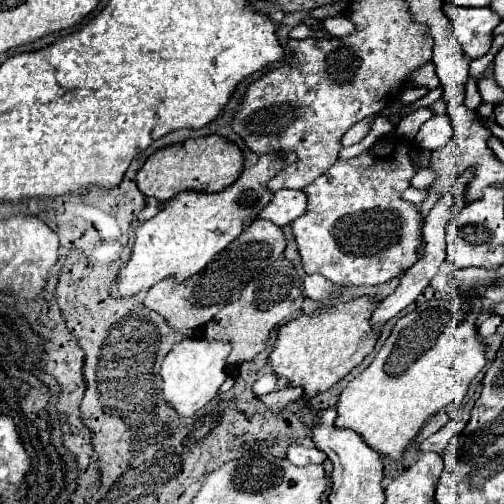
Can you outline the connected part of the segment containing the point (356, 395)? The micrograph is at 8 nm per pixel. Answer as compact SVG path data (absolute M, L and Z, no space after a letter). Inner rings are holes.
M454 318L454 322L446 322L446 330L434 338L434 346L422 354L422 358L414 358L410 362L410 370L404 366L386 366L386 354L394 350L394 342L398 342L398 330L402 326L394 326L390 338L384 342L374 362L358 374L358 378L350 380L338 402L338 418L336 426L356 430L370 448L398 460L410 440L420 432L430 416L444 410L452 402L462 402L470 382L476 374L486 366L486 344L478 336L476 318Z

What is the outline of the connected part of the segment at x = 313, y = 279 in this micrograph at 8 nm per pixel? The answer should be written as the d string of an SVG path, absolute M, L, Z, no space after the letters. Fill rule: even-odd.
M312 274L312 276L306 276L304 280L304 292L306 296L314 298L314 300L328 300L334 292L334 284L326 278L322 278L320 274Z

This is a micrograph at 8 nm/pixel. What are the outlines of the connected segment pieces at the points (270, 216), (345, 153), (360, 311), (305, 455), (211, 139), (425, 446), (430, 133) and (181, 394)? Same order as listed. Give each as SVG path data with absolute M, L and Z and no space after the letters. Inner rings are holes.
M278 190L270 204L258 214L278 226L286 226L306 214L306 192L304 190Z
M378 114L376 120L372 122L372 128L370 128L368 136L366 136L360 144L356 144L356 146L352 146L352 148L342 148L342 150L340 150L340 156L342 156L342 158L350 158L350 156L356 156L356 154L362 154L362 152L366 152L374 142L378 142L378 140L380 140L382 136L386 136L386 134L392 134L394 130L396 130L396 126L392 124L392 120Z
M360 296L340 306L330 306L320 314L300 314L278 330L278 340L268 364L278 376L284 376L288 384L302 386L306 398L330 390L374 350L378 340L374 326L370 326L374 306L378 306L378 298Z
M292 444L288 448L288 460L296 466L306 466L306 464L322 464L326 460L326 454L322 454L316 448L306 448L302 444Z
M200 136L188 138L184 142L164 146L148 156L146 164L136 176L138 188L144 196L154 196L160 202L168 202L172 196L184 190L202 190L202 192L220 192L236 182L240 172L244 170L242 150L224 136Z
M450 420L446 426L442 426L434 436L430 436L430 438L426 438L422 444L420 444L420 450L422 452L428 452L428 450L432 450L432 452L438 452L438 454L442 454L442 450L446 450L446 446L448 446L448 442L450 442L450 438L454 436L454 434L458 434L458 432L462 432L464 430L464 426L466 426L466 422L462 422L462 420Z
M442 114L442 116L432 116L428 122L422 124L420 132L416 134L416 142L426 150L436 150L442 148L444 142L450 142L452 136L454 136L454 128L450 116Z
M184 336L162 362L160 376L164 380L164 400L176 408L182 416L192 416L200 408L204 408L220 390L226 380L226 358L230 356L230 342L208 340L206 336Z

